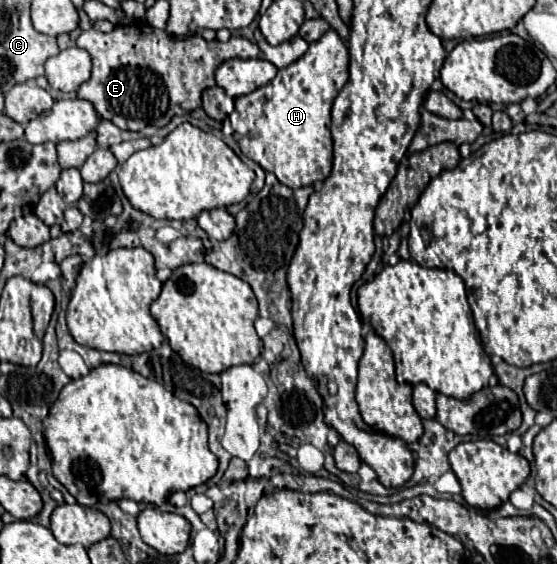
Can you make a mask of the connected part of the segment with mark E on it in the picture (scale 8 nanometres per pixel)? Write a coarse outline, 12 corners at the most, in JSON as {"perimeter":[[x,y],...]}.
{"perimeter":[[145,21],[83,31],[77,89],[119,129],[201,107],[223,61],[259,57],[239,35],[175,41]]}

